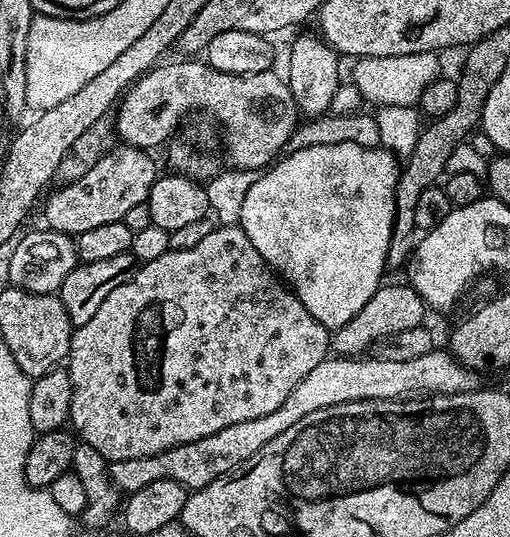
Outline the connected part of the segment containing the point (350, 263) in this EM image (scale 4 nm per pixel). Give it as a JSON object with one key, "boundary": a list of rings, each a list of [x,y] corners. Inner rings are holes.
{"boundary":[[[355,142],[322,144],[321,146],[302,148],[301,151],[294,151],[284,157],[281,157],[275,164],[269,165],[247,192],[246,200],[242,203],[238,225],[240,229],[246,232],[246,236],[250,236],[250,244],[254,244],[254,248],[258,248],[262,260],[267,262],[277,275],[287,283],[298,296],[298,300],[302,300],[306,312],[310,312],[310,316],[314,316],[314,320],[322,323],[329,332],[334,332],[338,327],[344,326],[346,320],[354,320],[354,316],[358,316],[358,312],[362,312],[366,300],[370,300],[370,296],[374,296],[374,292],[379,290],[382,285],[380,277],[386,274],[388,265],[390,236],[396,215],[396,185],[400,180],[402,166],[397,155],[391,151],[383,148],[363,147],[362,144]]]}

